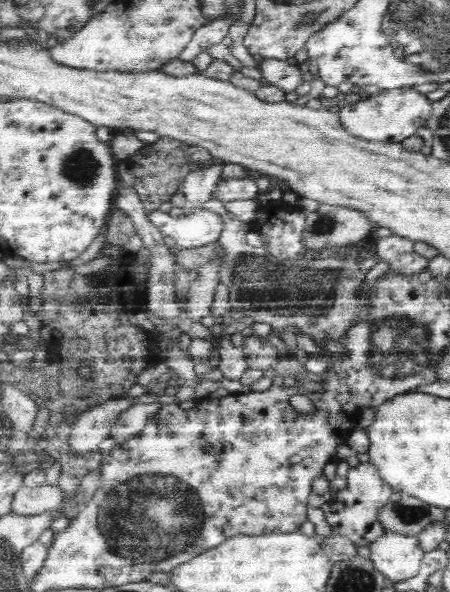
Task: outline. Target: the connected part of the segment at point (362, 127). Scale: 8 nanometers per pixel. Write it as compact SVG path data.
M411 88L369 90L365 100L347 104L343 110L338 110L338 119L342 119L344 129L364 140L401 144L404 139L417 136L418 128L426 125L430 111L432 104L428 98Z

